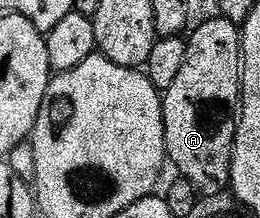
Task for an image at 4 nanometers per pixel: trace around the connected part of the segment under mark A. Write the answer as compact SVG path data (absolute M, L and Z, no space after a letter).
M225 18L215 19L204 23L191 31L192 38L187 39L188 55L186 64L182 64L182 72L178 72L178 80L168 90L163 91L161 102L163 104L163 130L166 158L169 163L177 166L179 177L185 178L191 186L195 186L201 195L222 194L229 189L232 180L232 149L236 139L236 124L240 112L240 87L242 85L242 30L239 25L225 25Z

